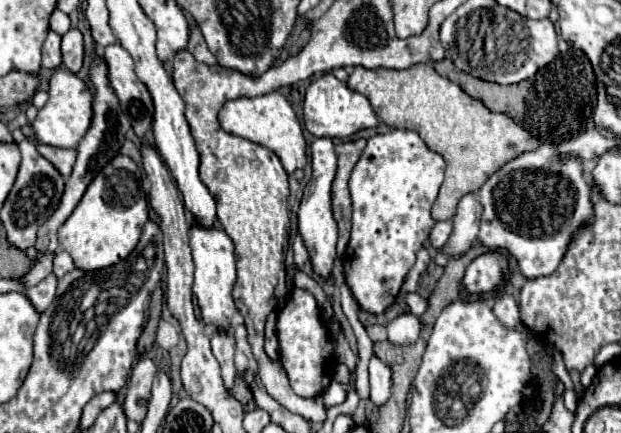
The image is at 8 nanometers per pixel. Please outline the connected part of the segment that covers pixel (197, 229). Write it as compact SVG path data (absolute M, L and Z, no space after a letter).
M193 219L191 227L189 227L189 247L193 253L193 261L195 261L193 295L197 297L201 317L205 323L215 321L219 327L229 329L231 315L235 313L235 303L231 299L231 289L235 283L233 241L217 221L211 227L203 227L203 225L197 225L197 219Z

